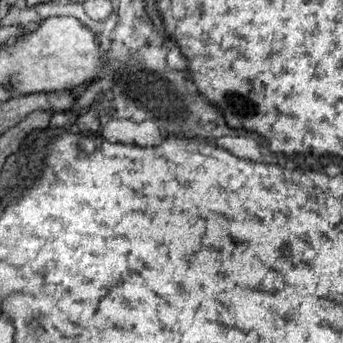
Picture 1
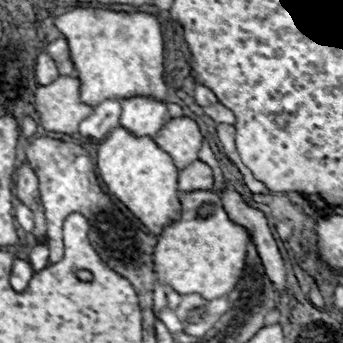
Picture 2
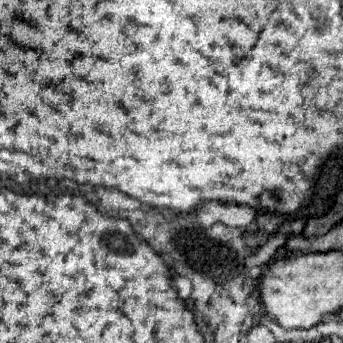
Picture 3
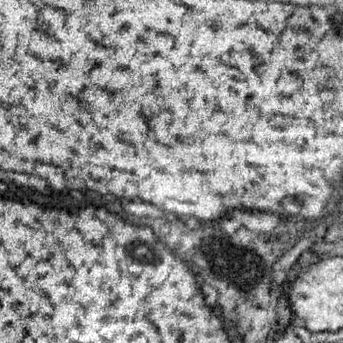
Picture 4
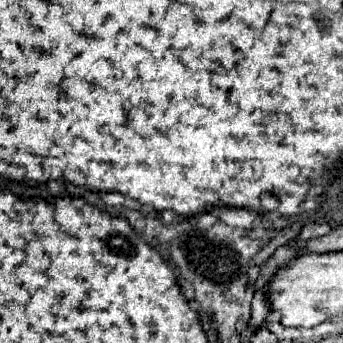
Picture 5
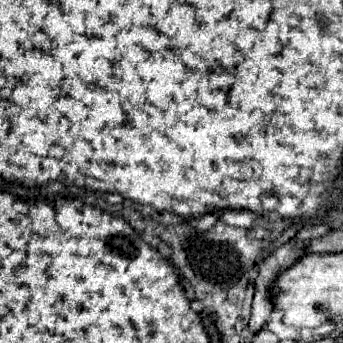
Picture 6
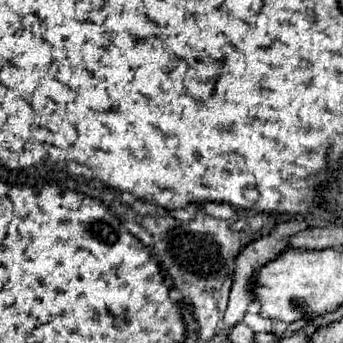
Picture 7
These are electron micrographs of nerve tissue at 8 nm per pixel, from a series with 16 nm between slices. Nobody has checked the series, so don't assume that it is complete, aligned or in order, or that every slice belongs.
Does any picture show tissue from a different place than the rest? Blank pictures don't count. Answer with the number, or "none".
2

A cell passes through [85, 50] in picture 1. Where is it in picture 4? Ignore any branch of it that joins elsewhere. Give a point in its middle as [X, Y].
[338, 290]

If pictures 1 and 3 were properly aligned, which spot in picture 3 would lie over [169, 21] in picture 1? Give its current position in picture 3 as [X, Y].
[188, 325]

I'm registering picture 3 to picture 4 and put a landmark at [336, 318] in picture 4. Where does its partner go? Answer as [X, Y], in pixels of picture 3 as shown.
[310, 315]

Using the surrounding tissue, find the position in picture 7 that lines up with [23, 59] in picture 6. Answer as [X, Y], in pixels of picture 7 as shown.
[12, 40]

